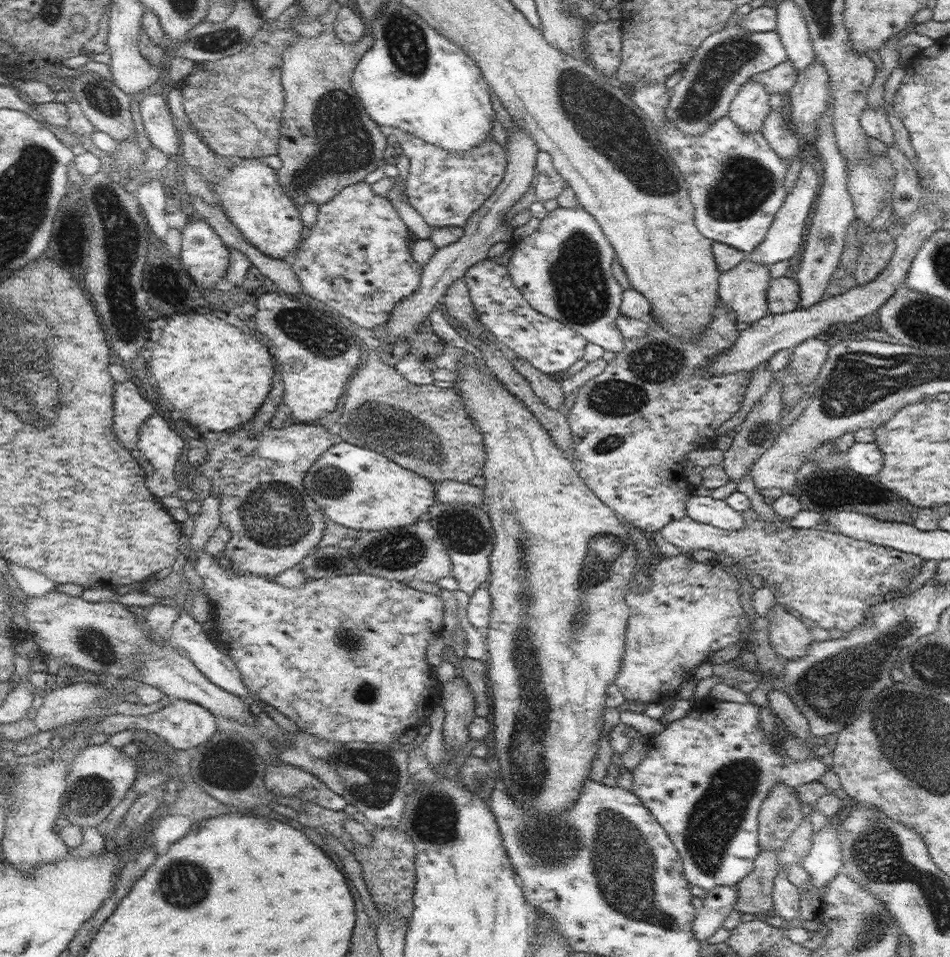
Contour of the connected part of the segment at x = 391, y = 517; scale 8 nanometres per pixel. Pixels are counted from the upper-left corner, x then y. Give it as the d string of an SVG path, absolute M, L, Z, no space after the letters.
M346 441L324 451L306 471L303 484L324 514L351 532L415 524L437 500L435 485L429 478L405 469L382 453Z

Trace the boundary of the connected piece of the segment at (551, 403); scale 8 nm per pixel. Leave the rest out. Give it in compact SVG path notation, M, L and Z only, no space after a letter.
M520 356L516 357L514 368L527 378L534 392L546 403L546 405L548 405L548 407L560 411L562 404L564 404L565 395L560 387L561 383L559 377L547 375L534 368L532 363Z

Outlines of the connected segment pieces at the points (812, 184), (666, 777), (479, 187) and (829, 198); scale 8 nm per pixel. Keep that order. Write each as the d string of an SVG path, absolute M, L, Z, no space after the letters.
M802 162L802 169L800 170L798 180L796 180L796 186L785 197L784 203L782 203L782 207L776 213L773 223L765 234L764 240L757 247L754 247L754 250L747 253L746 258L754 262L754 264L764 264L764 266L768 267L776 264L776 262L780 262L780 260L792 258L798 251L798 248L800 248L800 244L802 244L806 218L810 214L810 208L814 204L818 188L820 188L820 178L814 172L812 164Z
M710 696L706 699L696 700L690 712L684 718L670 722L662 732L652 735L652 740L648 744L648 752L644 756L644 760L631 771L633 775L631 790L642 801L642 805L647 810L650 810L652 817L656 818L662 825L662 828L666 830L667 835L674 844L674 848L680 854L684 874L688 882L700 886L707 891L715 886L732 886L732 884L737 884L738 881L742 880L754 868L756 857L759 856L761 850L760 844L758 844L759 811L764 799L770 794L770 790L774 788L776 782L782 782L782 784L788 784L788 786L797 789L800 789L800 786L808 788L817 783L826 771L832 770L831 766L824 764L819 759L808 757L805 760L796 761L796 759L792 759L788 754L780 754L779 747L776 744L772 745L772 742L766 742L766 732L760 725L758 709L759 706L756 706L754 703L723 701Z
M410 133L399 139L398 152L408 156L410 162L408 177L402 181L404 197L432 228L464 227L473 212L494 193L506 172L507 153L492 135L462 155L450 153Z
M832 102L820 122L818 136L814 140L814 144L822 156L820 168L824 172L824 178L822 178L822 188L818 192L820 196L816 202L812 224L810 224L809 239L806 240L807 245L804 246L800 269L796 274L796 280L800 286L800 307L804 310L826 297L826 288L829 287L830 279L838 268L840 256L845 250L846 230L848 230L850 222L856 219L854 202L847 190L848 164L844 160L844 156L840 154L838 142L836 142L836 132L833 128Z

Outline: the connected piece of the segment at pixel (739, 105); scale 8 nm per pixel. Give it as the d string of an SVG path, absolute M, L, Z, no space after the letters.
M746 82L732 99L727 118L734 122L738 129L746 133L762 130L770 110L770 93L759 83Z

